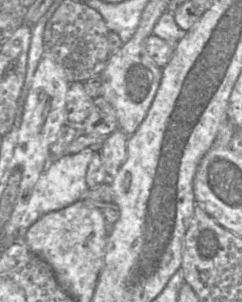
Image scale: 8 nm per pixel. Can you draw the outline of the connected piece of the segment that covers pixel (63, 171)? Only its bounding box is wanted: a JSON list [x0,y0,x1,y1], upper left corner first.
[18,149,98,239]

